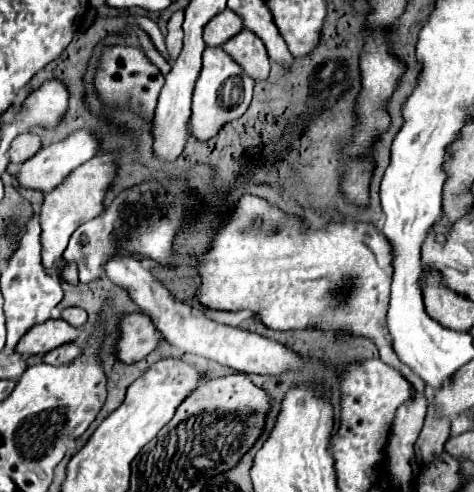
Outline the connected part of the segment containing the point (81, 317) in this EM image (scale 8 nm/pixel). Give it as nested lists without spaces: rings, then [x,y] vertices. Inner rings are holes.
[[[64,308],[60,316],[62,316],[66,322],[70,322],[70,326],[74,326],[74,328],[80,328],[82,324],[88,322],[88,314],[86,314],[86,310],[82,310],[82,308]]]

